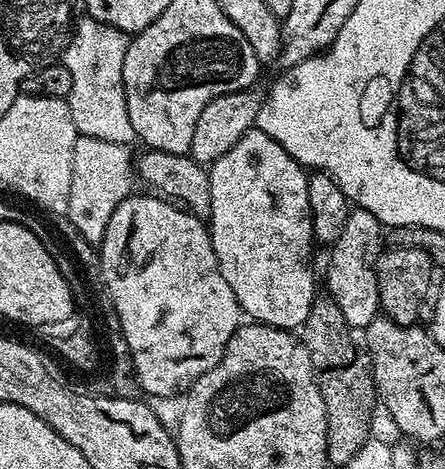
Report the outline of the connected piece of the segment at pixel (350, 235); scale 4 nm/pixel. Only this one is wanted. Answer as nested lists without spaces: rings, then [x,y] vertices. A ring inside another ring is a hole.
[[[353,206],[346,217],[346,225],[342,225],[342,233],[338,233],[338,241],[331,244],[332,256],[328,259],[328,291],[327,294],[342,309],[342,317],[346,317],[349,328],[366,329],[381,314],[380,294],[376,288],[376,262],[380,260],[382,250],[382,224],[366,209]]]

